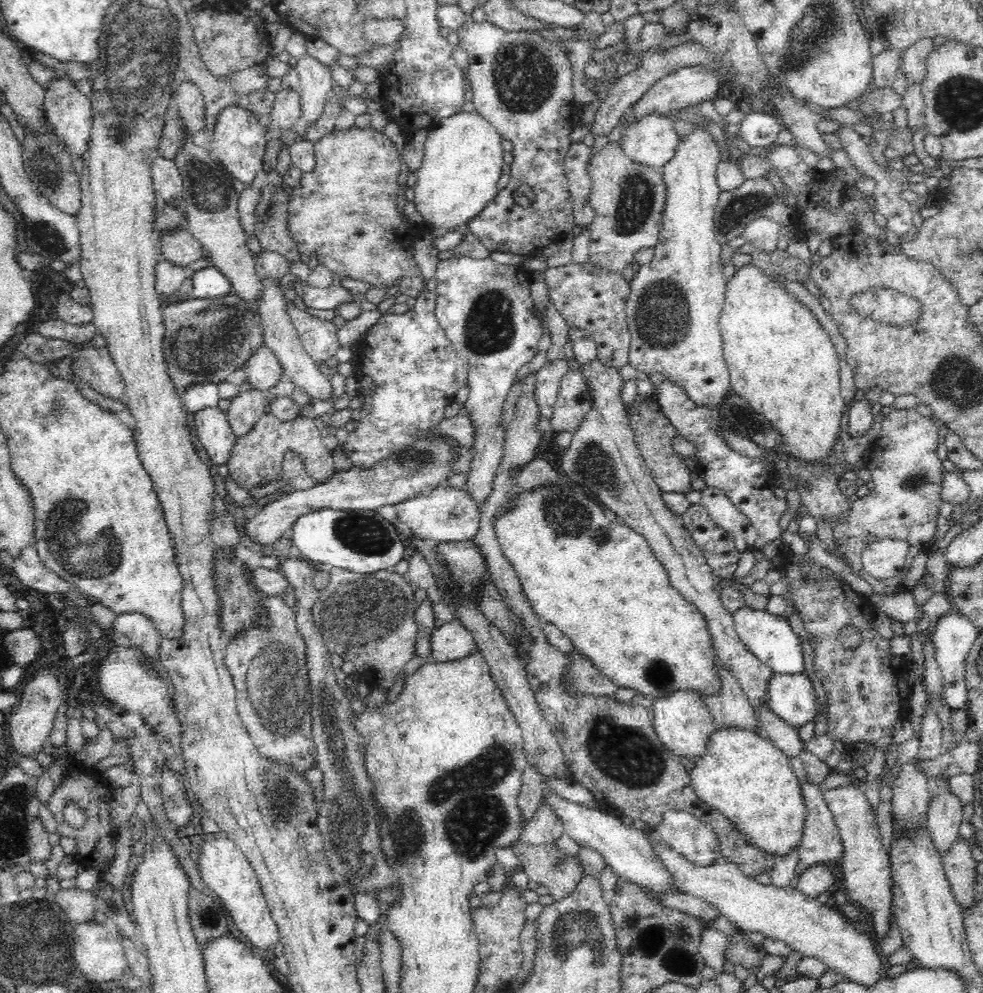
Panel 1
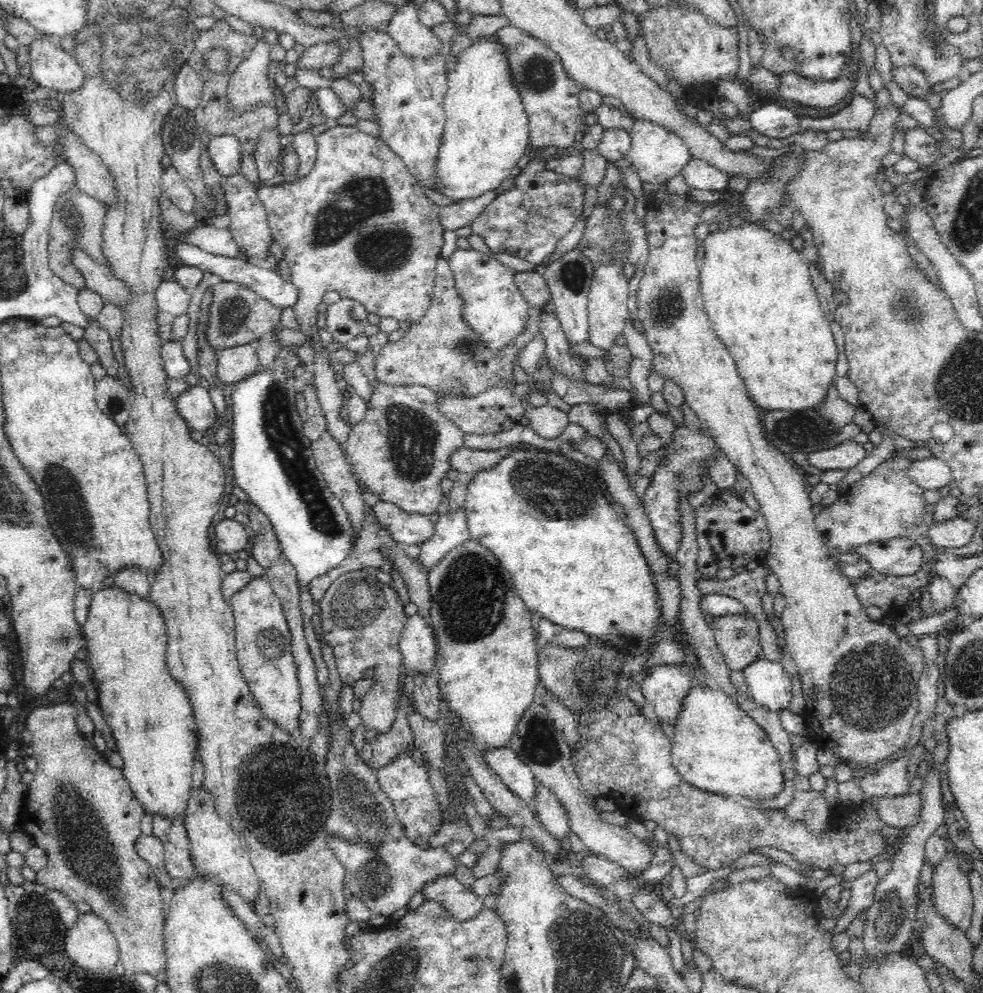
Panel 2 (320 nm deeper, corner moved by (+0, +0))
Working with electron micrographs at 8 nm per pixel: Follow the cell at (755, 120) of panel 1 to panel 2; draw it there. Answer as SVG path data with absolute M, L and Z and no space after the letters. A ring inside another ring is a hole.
M769 100L747 118L756 132L770 138L788 138L799 132L800 121L796 113Z

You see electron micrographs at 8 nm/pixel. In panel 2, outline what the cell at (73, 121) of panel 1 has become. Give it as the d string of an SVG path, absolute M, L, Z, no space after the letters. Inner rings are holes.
M42 35L30 44L28 50L31 64L30 76L35 80L36 85L57 90L61 96L82 88L84 71L80 64L78 64L78 61L76 61L76 57L62 49L58 39L52 38L52 36Z

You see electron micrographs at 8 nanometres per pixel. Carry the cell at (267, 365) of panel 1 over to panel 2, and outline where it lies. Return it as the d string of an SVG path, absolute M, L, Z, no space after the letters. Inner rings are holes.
M256 344L225 348L218 357L218 379L224 384L238 384L261 369Z

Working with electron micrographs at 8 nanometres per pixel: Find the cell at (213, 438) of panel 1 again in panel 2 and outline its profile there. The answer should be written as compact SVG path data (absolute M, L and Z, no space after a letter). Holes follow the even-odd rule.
M195 386L176 398L176 409L189 427L195 431L209 432L215 423L216 406L206 388Z

